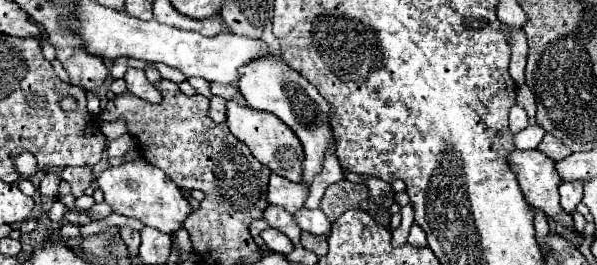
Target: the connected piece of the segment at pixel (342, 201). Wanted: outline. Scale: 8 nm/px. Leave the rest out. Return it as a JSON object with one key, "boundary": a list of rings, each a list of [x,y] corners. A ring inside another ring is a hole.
{"boundary":[[[339,181],[329,185],[319,207],[329,217],[329,221],[335,221],[347,209],[363,209],[369,213],[375,211],[375,205],[369,203],[367,187],[351,181]]]}

